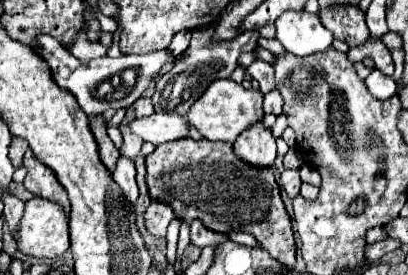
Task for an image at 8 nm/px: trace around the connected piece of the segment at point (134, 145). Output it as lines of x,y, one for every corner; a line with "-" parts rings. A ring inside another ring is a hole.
122,123
122,137
124,137
124,145
122,145
122,149
120,149
120,155
122,155
122,157
128,157
130,161
134,161
134,159
138,157
138,153
140,153
142,139
140,139
140,137
134,137
134,135
126,129
124,123

